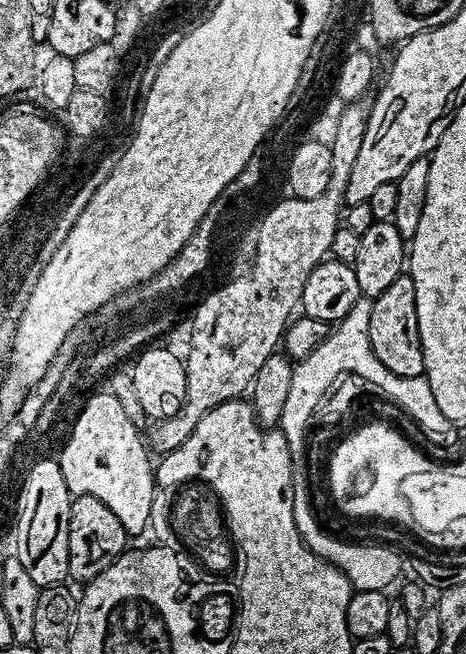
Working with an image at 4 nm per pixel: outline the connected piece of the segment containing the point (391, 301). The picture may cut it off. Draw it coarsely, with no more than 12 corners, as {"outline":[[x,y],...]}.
{"outline":[[412,277],[372,300],[370,346],[403,380],[424,376]]}

